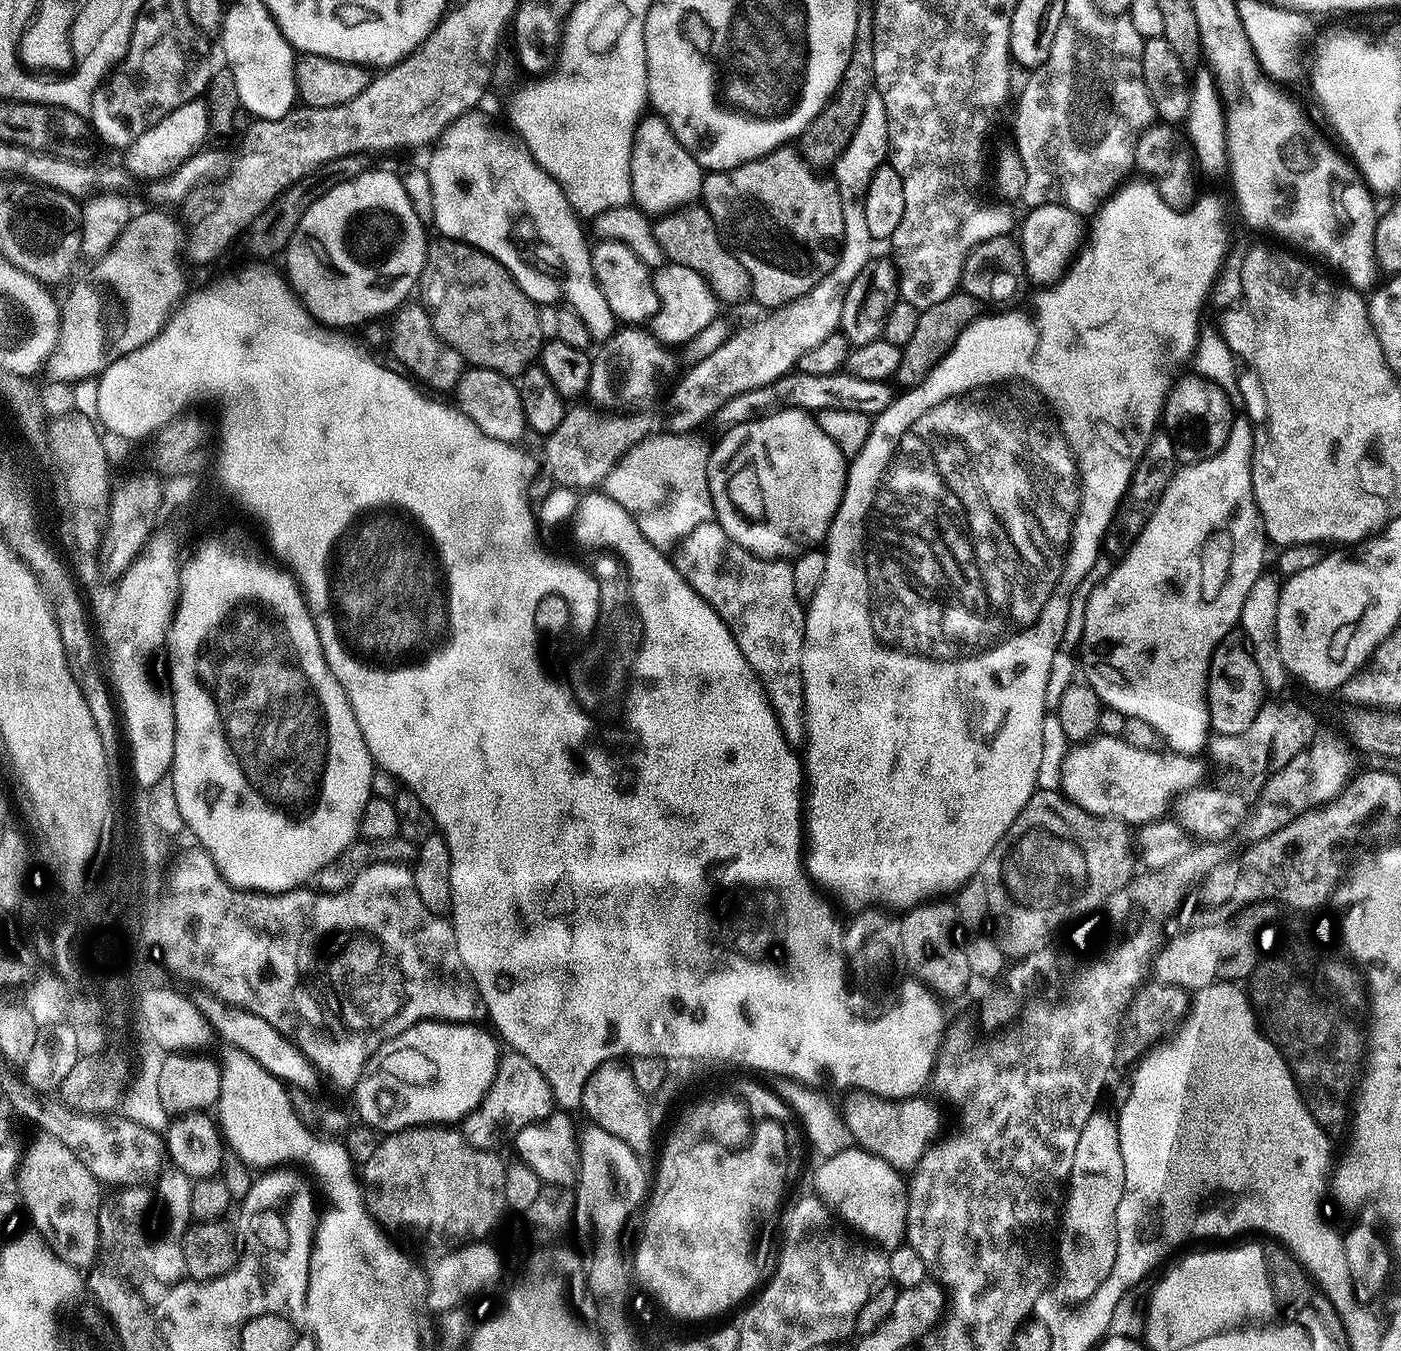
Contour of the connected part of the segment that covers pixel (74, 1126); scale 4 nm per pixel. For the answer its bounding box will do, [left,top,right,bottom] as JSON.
[39,1098,168,1188]

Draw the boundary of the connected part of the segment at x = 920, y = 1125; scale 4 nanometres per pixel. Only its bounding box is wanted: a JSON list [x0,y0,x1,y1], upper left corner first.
[841,1090,940,1172]

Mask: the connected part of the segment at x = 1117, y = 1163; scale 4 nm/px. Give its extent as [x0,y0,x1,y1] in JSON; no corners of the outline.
[1058,1110,1126,1302]

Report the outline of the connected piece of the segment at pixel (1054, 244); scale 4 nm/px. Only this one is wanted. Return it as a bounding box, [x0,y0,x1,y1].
[1018,204,1086,286]

